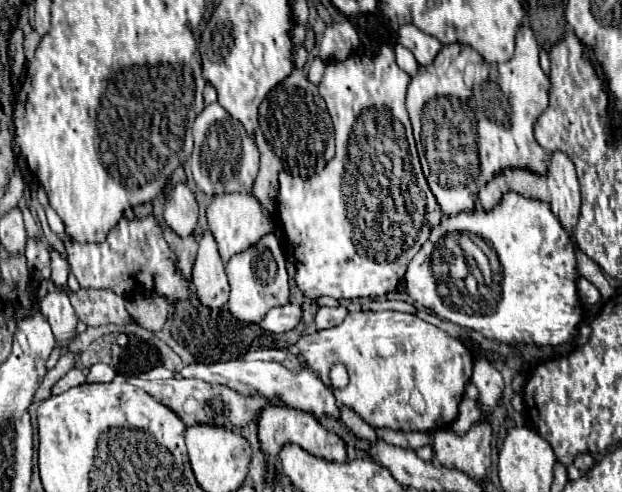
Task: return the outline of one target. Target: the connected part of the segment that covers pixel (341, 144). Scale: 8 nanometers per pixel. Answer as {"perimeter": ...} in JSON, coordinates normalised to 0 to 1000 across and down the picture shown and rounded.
{"perimeter":[[[624,91],[611,100],[605,120],[559,116],[556,124],[524,128],[524,144],[511,181],[537,250],[540,315],[534,327],[527,327],[518,352],[502,356],[498,364],[482,364],[453,348],[447,392],[447,441],[457,457],[460,482],[473,498],[476,575],[498,608],[514,600],[537,608],[617,604],[637,587],[656,535],[685,494],[691,465],[707,453],[711,429],[678,352],[662,278],[662,254],[650,213],[656,169],[659,152],[637,132],[633,100]]]}

